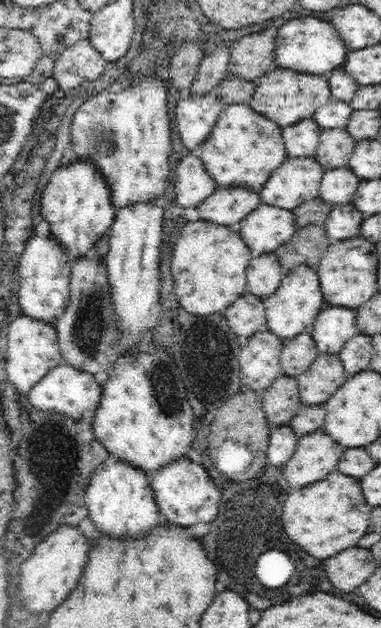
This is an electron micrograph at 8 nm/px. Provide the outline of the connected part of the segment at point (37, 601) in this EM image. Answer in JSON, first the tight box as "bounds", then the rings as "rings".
{"bounds":[20,523,91,611],"rings":[[[63,523],[47,538],[35,547],[35,551],[22,563],[20,573],[20,598],[25,606],[33,611],[47,611],[61,605],[71,589],[77,587],[77,581],[83,575],[83,569],[90,560],[91,541],[83,535],[77,523]]]}

